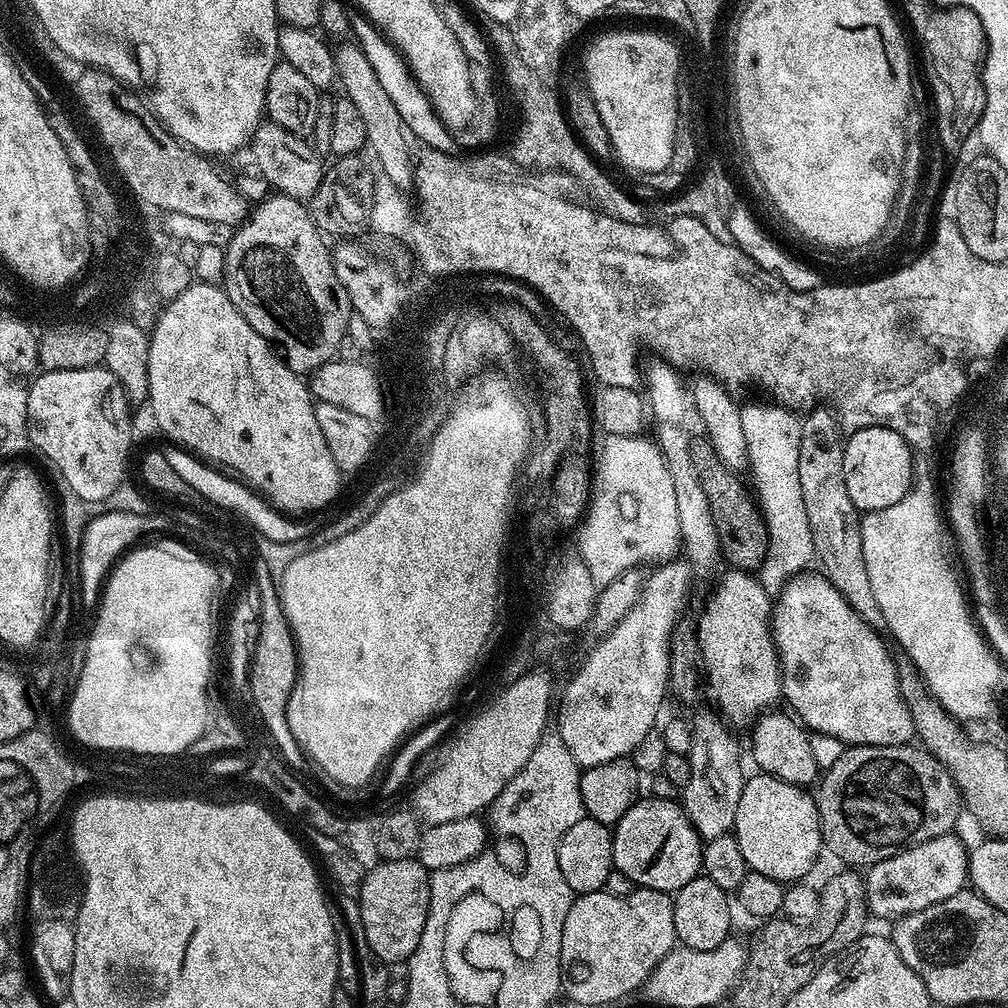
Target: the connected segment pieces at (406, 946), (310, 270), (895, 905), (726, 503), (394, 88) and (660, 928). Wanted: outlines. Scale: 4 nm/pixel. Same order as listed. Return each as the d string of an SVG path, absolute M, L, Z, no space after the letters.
M419 859L380 860L373 868L365 871L359 888L358 899L362 914L362 927L365 930L366 942L370 950L389 966L403 965L414 954L418 942L424 933L426 918L430 910L430 872L420 865Z
M269 194L251 209L248 219L233 231L228 245L224 249L226 254L226 270L224 271L222 281L224 292L230 298L232 305L240 311L242 318L246 318L246 322L250 322L250 326L256 333L272 345L273 349L282 357L284 363L287 364L288 369L297 374L311 374L316 369L321 368L323 364L327 364L329 360L339 353L336 351L339 350L340 343L346 340L348 320L353 314L353 308L348 301L347 292L343 288L343 283L339 281L338 274L335 272L336 261L333 253L330 251L330 248L328 250L327 246L324 245L324 241L326 241L325 237L319 228L316 227L309 209L301 201L296 200L293 196Z
M956 834L930 838L913 848L886 858L867 869L864 880L864 899L868 901L868 910L873 917L895 922L928 906L934 906L954 894L965 891L969 883L968 853Z
M696 438L690 446L690 455L693 458L694 470L697 471L698 481L702 484L703 493L710 502L712 516L716 520L720 533L720 551L723 559L728 559L733 569L756 570L764 562L768 554L768 525L758 509L755 499L748 497L740 476L720 461L715 453L714 446L707 438Z
M357 8L349 9L348 18L350 32L357 47L369 59L370 66L373 67L374 74L377 75L378 82L382 85L382 90L386 91L390 100L394 102L395 109L398 110L398 114L404 122L405 129L415 139L417 137L424 142L427 145L427 149L440 153L454 154L457 151L454 138L446 130L446 126L442 124L441 119L438 118L432 104L429 102L428 96L412 76L412 72L408 69L408 64L400 52L389 43L383 32L361 10Z
M636 888L628 897L603 890L577 895L570 906L570 914L566 914L566 926L562 926L560 982L563 995L568 995L576 1004L612 1004L631 992L639 993L658 962L677 947L672 901L669 893L649 888Z

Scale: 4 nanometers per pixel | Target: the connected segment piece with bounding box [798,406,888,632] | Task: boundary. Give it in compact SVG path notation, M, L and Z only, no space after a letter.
M817 406L803 417L800 426L802 442L798 446L798 482L802 482L802 502L805 502L816 558L823 566L821 569L824 575L868 626L884 632L888 629L886 618L883 617L878 602L874 601L874 590L871 589L865 556L862 554L862 516L850 502L850 493L846 491L845 437L840 436L841 429L837 424L837 413L828 406Z

